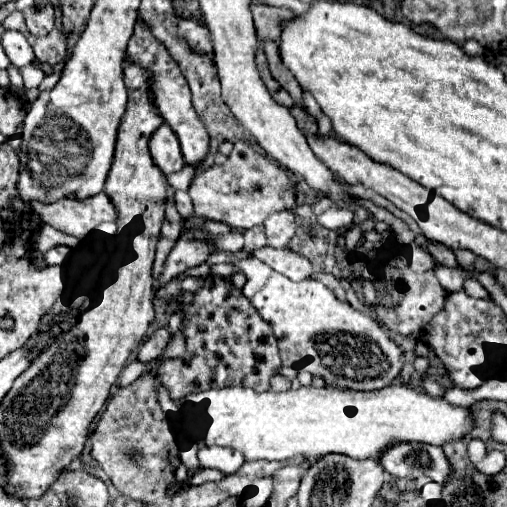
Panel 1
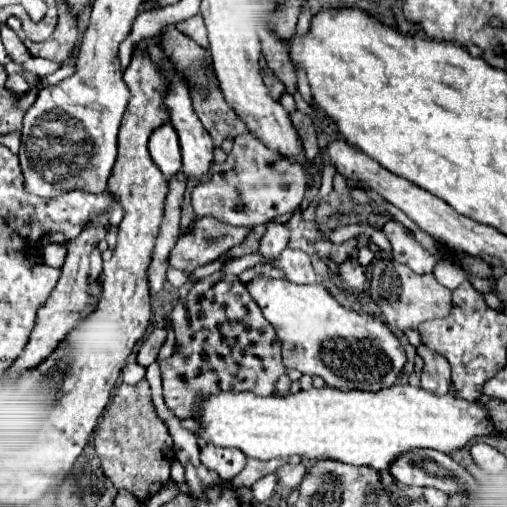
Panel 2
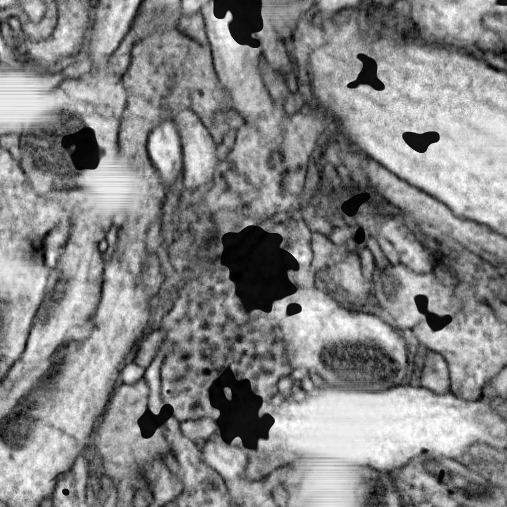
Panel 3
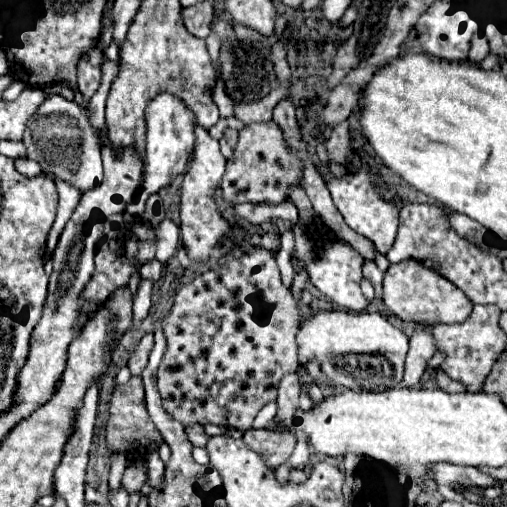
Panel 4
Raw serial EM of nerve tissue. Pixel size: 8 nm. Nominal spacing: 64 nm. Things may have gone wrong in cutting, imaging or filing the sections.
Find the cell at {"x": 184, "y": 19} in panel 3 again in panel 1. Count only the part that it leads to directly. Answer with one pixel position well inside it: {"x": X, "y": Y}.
{"x": 197, "y": 33}

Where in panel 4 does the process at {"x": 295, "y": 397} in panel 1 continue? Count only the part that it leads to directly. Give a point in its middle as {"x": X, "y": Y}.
{"x": 402, "y": 426}

